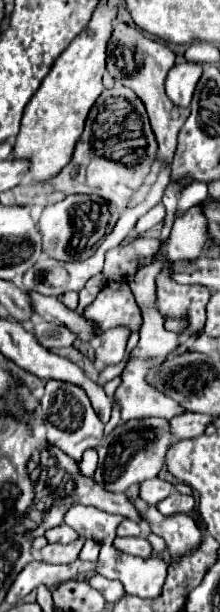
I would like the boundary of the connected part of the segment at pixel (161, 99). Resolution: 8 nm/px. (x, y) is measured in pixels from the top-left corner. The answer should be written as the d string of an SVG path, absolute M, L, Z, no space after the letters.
M124 27L124 31L114 29L112 37L108 41L108 73L124 87L130 87L144 103L148 117L150 117L150 125L152 131L156 135L158 141L158 159L170 161L176 149L176 137L178 131L182 127L182 123L186 121L186 117L190 115L190 111L186 107L176 107L166 91L164 91L164 79L166 73L172 69L176 61L176 53L172 49L168 49L164 43L154 43L152 39L144 37L142 33L134 33L132 27Z

